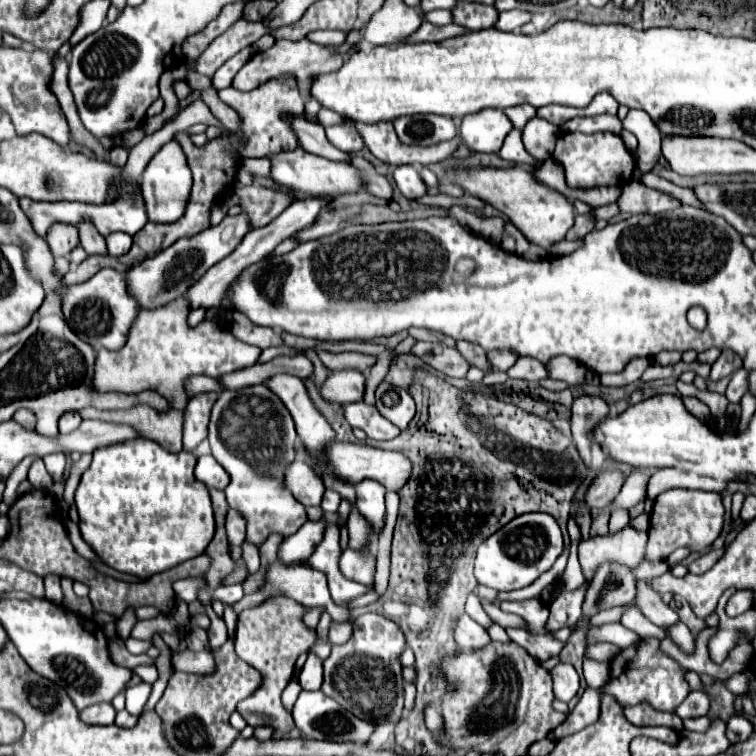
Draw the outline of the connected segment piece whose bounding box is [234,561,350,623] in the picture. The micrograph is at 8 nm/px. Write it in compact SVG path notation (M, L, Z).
M280 561L270 563L268 571L266 571L266 583L264 587L256 593L256 595L246 595L244 599L240 599L240 603L234 605L236 613L240 613L246 607L252 605L260 605L266 599L272 597L288 597L292 601L300 601L304 607L324 607L328 611L328 615L332 617L334 623L350 623L350 611L348 607L340 607L336 603L332 603L332 597L328 593L328 585L326 585L326 575L312 569L312 567L302 567L302 565L282 565Z

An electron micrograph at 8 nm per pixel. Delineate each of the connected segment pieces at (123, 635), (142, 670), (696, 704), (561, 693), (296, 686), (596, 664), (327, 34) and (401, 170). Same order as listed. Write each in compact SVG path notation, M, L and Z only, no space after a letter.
M128 609L125 611L123 615L120 617L116 623L116 633L118 633L118 637L120 639L128 639L130 637L130 631L132 631L132 627L134 627L134 623L136 623L136 617L134 617L134 609Z
M138 665L138 667L134 667L134 673L136 673L142 681L146 681L146 683L150 683L150 685L158 679L158 671L156 671L154 665Z
M690 691L690 695L682 701L682 705L676 709L676 715L682 719L694 719L694 717L704 717L708 713L710 699L702 691Z
M560 662L550 674L555 698L568 703L580 688L580 679L575 668L568 663Z
M292 681L286 686L281 696L283 705L286 707L286 709L289 711L292 710L301 690L302 688L298 682Z
M584 655L584 679L588 683L588 687L592 689L600 689L610 677L610 671L608 671L608 663L602 663L602 661L596 661L596 659L590 659Z
M314 31L308 39L322 43L322 45L342 45L346 41L346 31Z
M410 165L396 167L394 169L394 181L406 199L418 199L418 197L426 195L426 185L422 183L416 167L410 167Z

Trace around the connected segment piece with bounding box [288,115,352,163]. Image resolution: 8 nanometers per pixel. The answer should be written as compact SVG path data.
M304 115L302 117L288 117L288 123L294 127L302 149L308 149L310 153L314 153L318 157L324 157L324 159L330 159L330 161L350 163L352 157L348 153L342 153L340 149L336 149L328 143L328 139L324 135L324 127L308 123Z

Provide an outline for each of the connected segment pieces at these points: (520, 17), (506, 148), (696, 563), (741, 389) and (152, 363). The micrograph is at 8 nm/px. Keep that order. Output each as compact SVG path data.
M514 9L514 11L502 11L494 27L500 29L500 31L512 31L512 33L516 33L516 31L520 31L520 27L524 23L530 21L530 17L532 17L530 13L518 11L518 9Z
M512 129L512 131L506 135L506 141L504 141L502 149L498 151L498 155L500 155L502 159L512 161L512 163L518 163L518 165L530 165L530 167L540 167L540 165L542 165L542 161L532 159L532 155L528 155L528 151L524 149L520 129Z
M716 549L716 551L706 551L702 555L698 555L696 559L692 559L686 567L688 567L688 573L694 573L694 575L702 575L704 571L712 569L716 565L716 561L724 555L724 549Z
M742 367L732 375L732 379L728 383L728 389L726 389L726 399L728 401L740 401L742 395L748 391L748 373L750 371Z
M176 299L164 307L140 309L128 343L118 351L100 349L96 359L96 377L94 387L98 391L122 391L122 393L140 393L144 389L154 389L162 397L170 399L178 409L186 407L188 397L184 391L184 379L188 375L208 375L220 379L220 375L234 373L238 369L250 367L258 361L262 349L246 345L226 329L216 323L204 321L198 327L186 325L188 307L184 299Z

